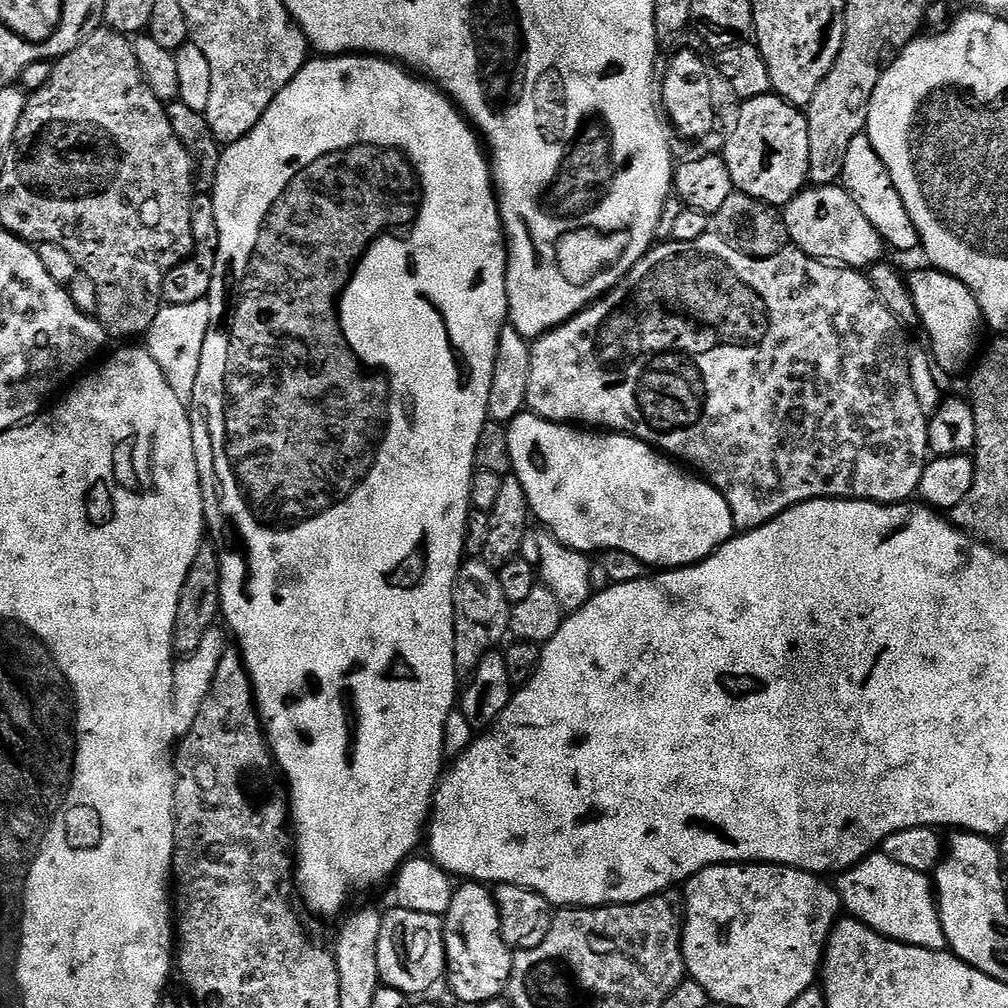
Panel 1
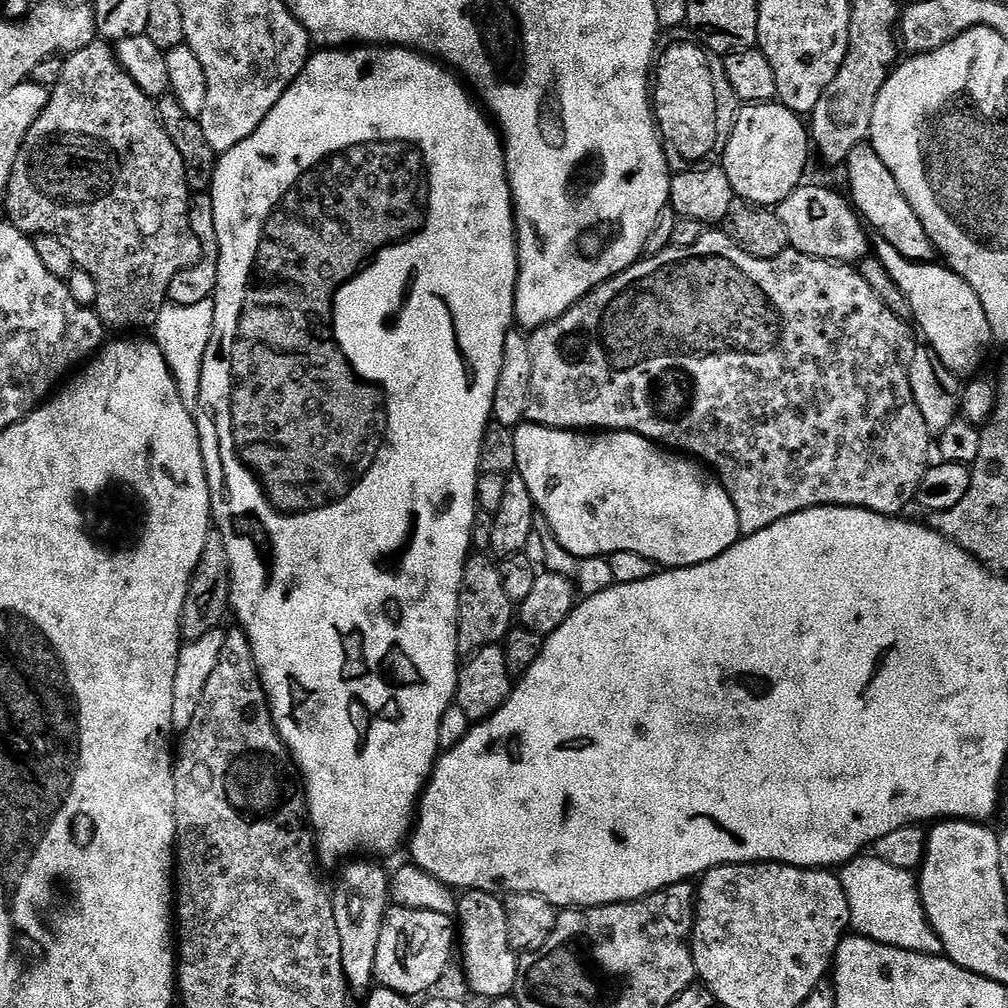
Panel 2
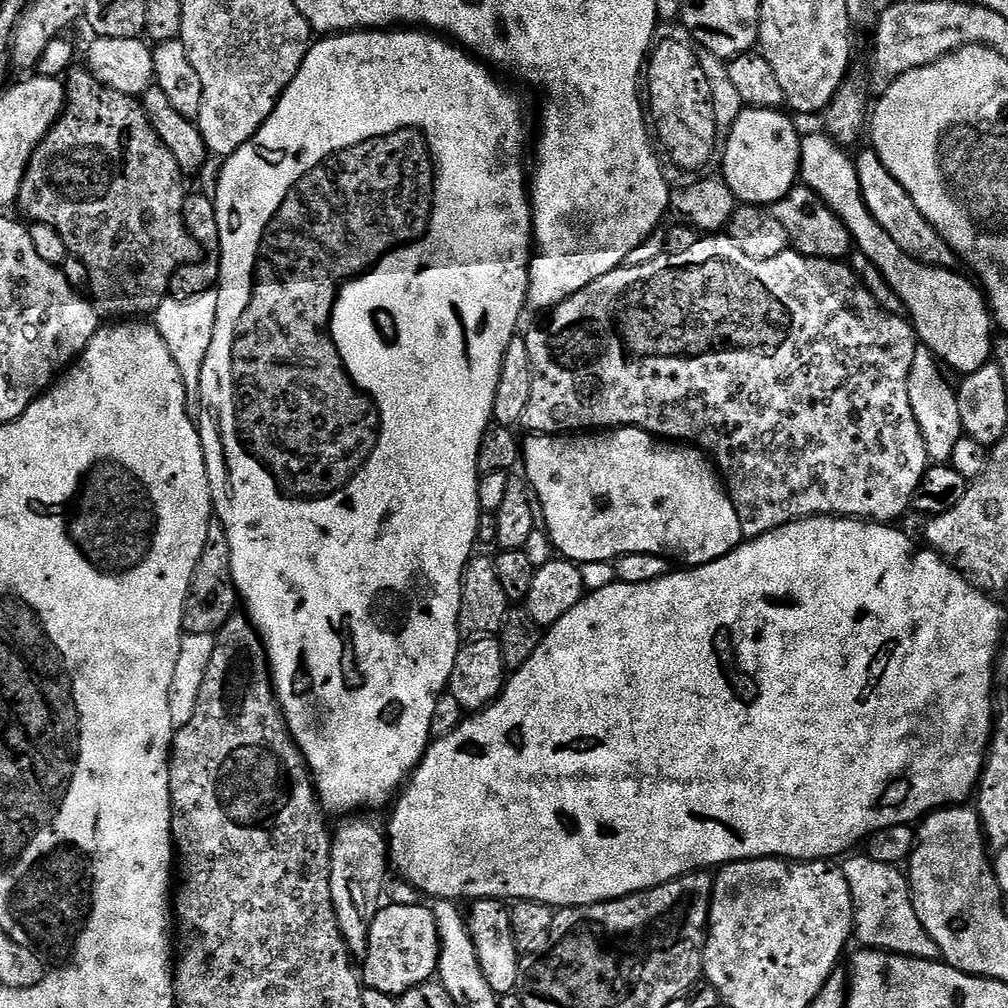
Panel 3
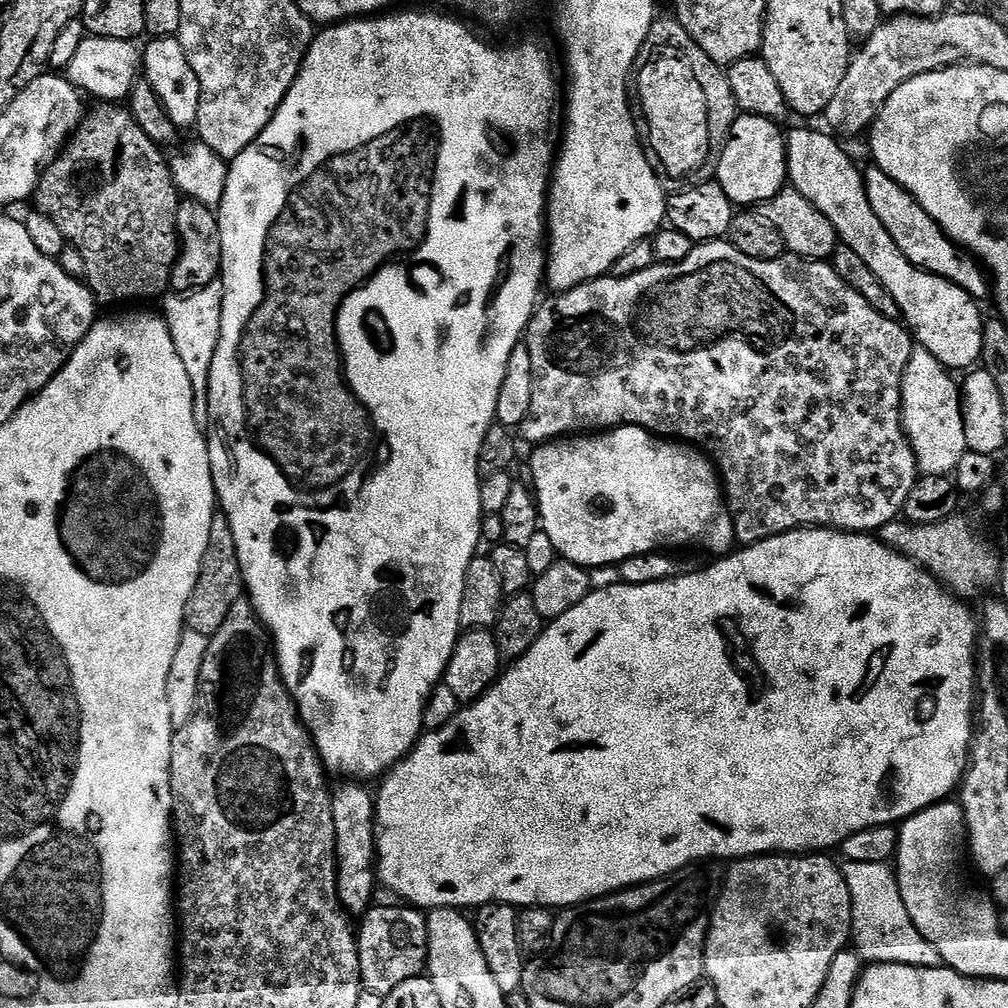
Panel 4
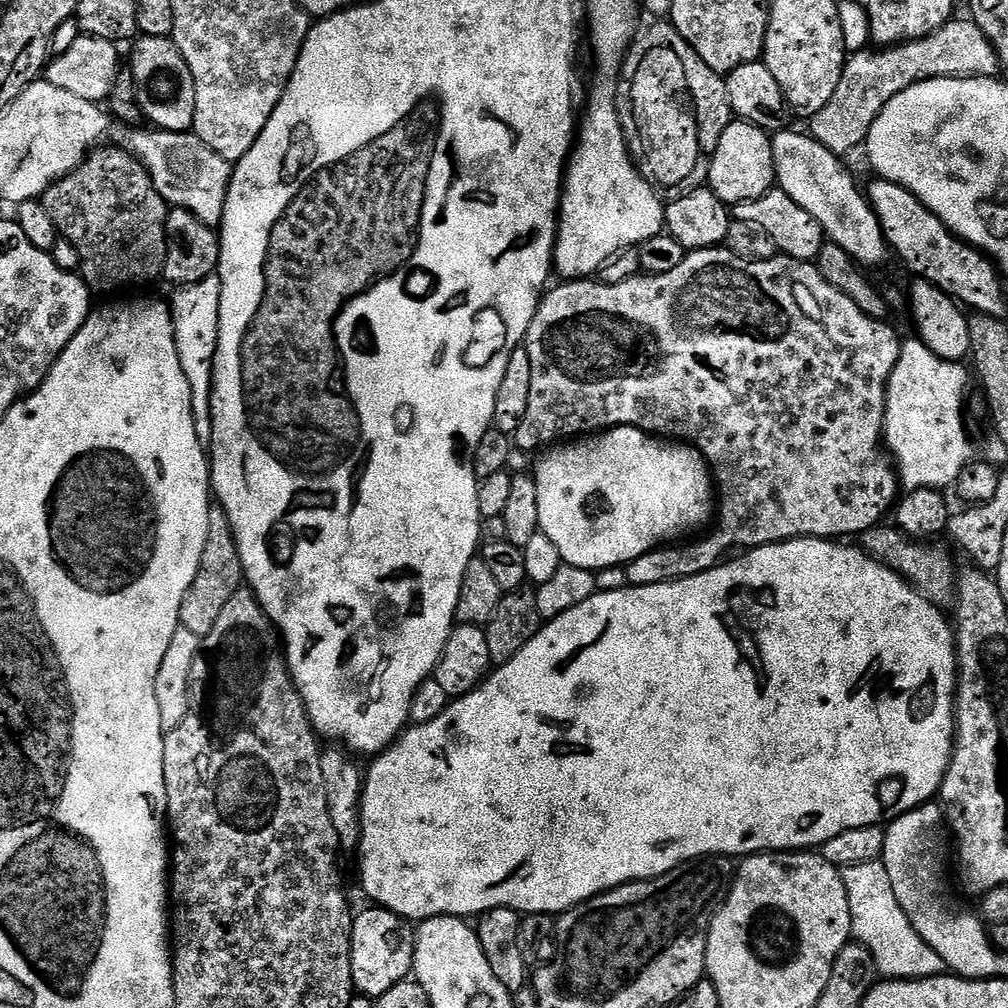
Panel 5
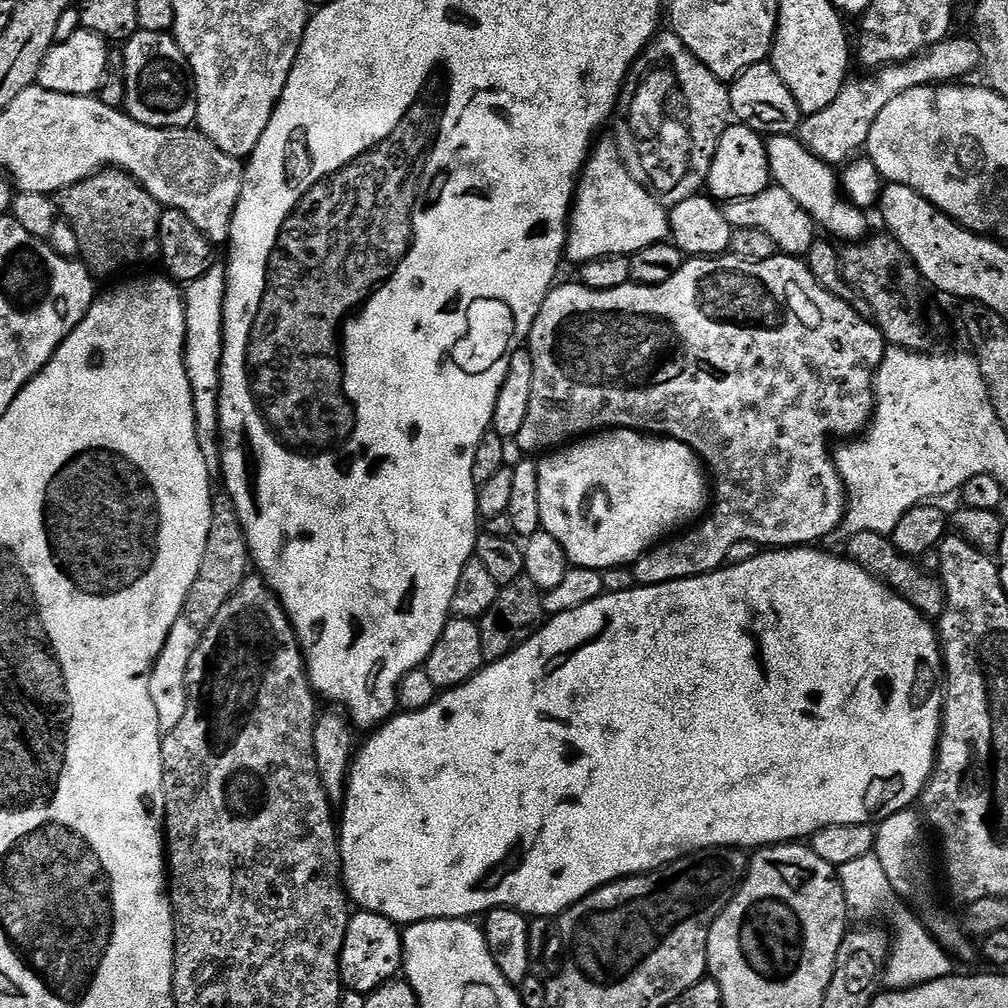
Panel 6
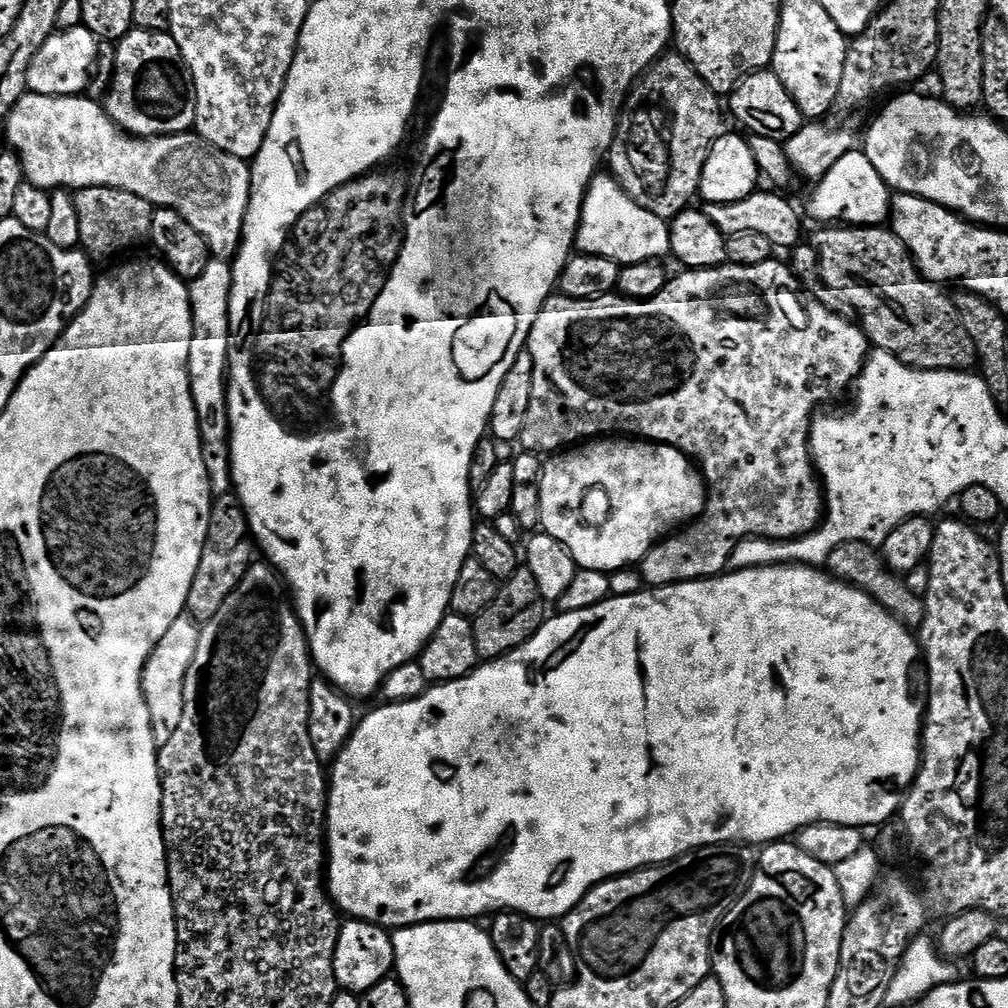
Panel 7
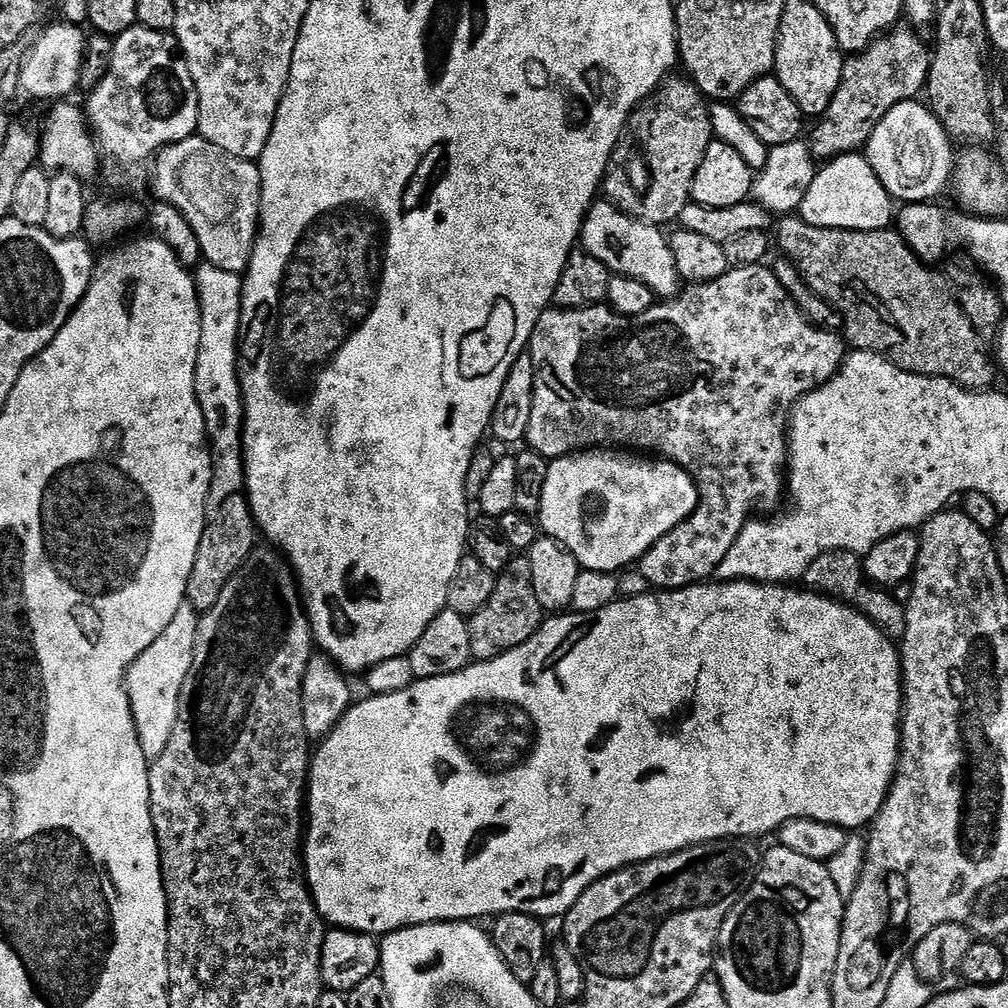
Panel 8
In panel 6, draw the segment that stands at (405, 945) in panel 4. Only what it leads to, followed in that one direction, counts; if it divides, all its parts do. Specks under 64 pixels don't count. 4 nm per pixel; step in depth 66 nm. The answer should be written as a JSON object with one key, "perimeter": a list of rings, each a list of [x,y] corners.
{"perimeter":[[[356,910],[348,917],[346,942],[340,955],[340,978],[351,991],[371,994],[391,981],[403,967],[404,941],[401,925],[377,912]]]}

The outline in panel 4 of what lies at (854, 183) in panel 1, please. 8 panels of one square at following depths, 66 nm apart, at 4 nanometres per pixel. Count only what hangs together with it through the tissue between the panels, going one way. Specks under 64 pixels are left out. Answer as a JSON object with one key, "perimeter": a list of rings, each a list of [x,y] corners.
{"perimeter":[[[875,166],[869,168],[869,172],[863,173],[866,198],[870,198],[870,207],[874,209],[874,214],[878,214],[878,222],[882,222],[882,226],[886,226],[886,234],[890,234],[890,238],[894,238],[898,250],[902,250],[902,254],[907,260],[930,274],[938,274],[938,278],[946,278],[946,282],[954,282],[954,286],[962,286],[962,290],[966,290],[966,294],[970,294],[973,300],[977,302],[984,302],[987,296],[989,299],[990,280],[976,257],[972,253],[964,251],[953,240],[948,239],[947,234],[942,230],[942,226],[938,226],[938,222],[934,222],[934,218],[930,218],[930,214],[926,214],[926,210],[922,210],[922,206],[918,206],[915,198],[901,184],[891,180],[881,168]]]}

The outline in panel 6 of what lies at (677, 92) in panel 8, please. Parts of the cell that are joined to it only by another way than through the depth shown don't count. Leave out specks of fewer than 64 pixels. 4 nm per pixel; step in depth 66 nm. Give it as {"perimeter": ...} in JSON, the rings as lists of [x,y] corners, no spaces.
{"perimeter":[[[671,30],[661,31],[656,39],[648,45],[648,48],[649,50],[656,50],[656,54],[660,50],[666,50],[664,56],[672,56],[674,64],[678,66],[678,76],[682,80],[682,86],[684,86],[684,90],[690,98],[690,104],[692,104],[692,122],[694,122],[692,132],[694,132],[694,140],[696,140],[694,142],[694,160],[692,160],[694,162],[694,174],[690,174],[690,178],[682,178],[680,188],[674,184],[666,194],[656,196],[656,199],[664,205],[665,209],[671,210],[678,202],[697,195],[708,183],[710,166],[714,162],[718,142],[724,131],[728,129],[730,117],[732,116],[732,107],[728,97],[729,85],[714,74],[710,74],[710,70],[706,70],[706,66],[702,62],[698,62],[695,54]]]}

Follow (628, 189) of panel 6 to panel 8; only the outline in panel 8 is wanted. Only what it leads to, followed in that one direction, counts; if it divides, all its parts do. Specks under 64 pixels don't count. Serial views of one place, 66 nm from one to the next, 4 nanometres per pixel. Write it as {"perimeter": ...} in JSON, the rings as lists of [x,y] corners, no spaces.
{"perimeter":[[[611,202],[600,203],[593,203],[584,219],[583,251],[598,258],[598,262],[608,267],[609,273],[629,276],[631,280],[641,280],[657,297],[671,298],[677,295],[682,281],[676,272],[669,237],[663,236],[660,233],[663,231],[657,225],[643,224],[640,220],[621,212]]]}

